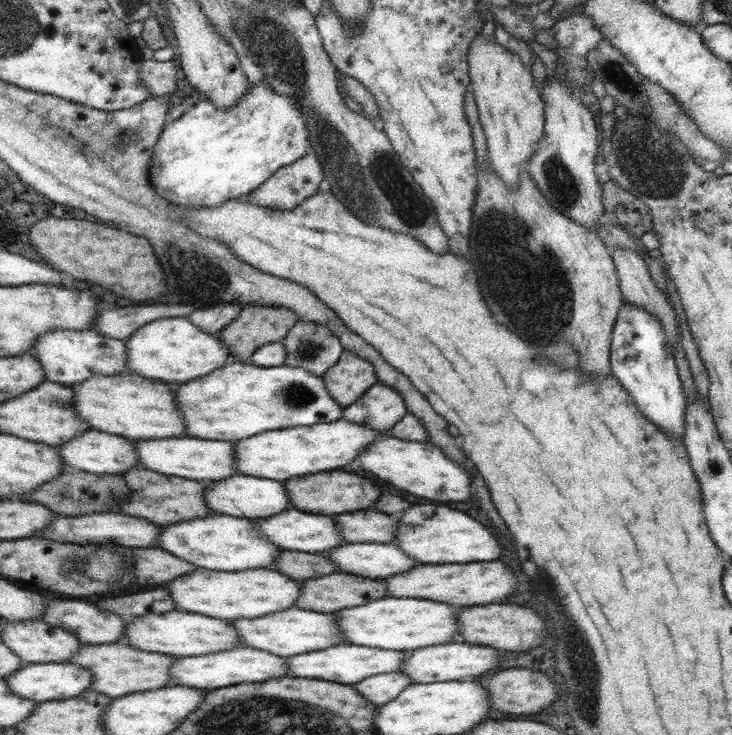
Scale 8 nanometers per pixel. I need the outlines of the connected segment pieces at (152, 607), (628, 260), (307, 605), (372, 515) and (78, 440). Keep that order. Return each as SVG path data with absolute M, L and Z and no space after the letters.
M162 587L141 589L139 592L115 596L115 598L99 598L90 603L99 609L115 613L126 619L175 609L169 592Z
M613 249L612 252L623 299L629 305L640 307L645 313L657 318L663 326L663 332L667 334L667 346L672 348L675 342L676 317L668 300L655 287L653 280L650 280L644 260L626 249Z
M333 571L333 573L321 577L302 581L299 599L293 603L293 607L327 614L334 613L343 608L356 607L371 600L381 599L385 596L387 596L387 588L385 588L384 580L371 580L363 576Z
M362 510L342 513L334 516L335 526L339 528L339 536L345 543L377 543L393 542L395 522L375 510Z
M87 429L87 431L77 433L75 437L55 448L57 454L59 454L59 458L63 460L63 464L70 471L119 475L125 473L125 471L129 471L133 467L140 467L137 454L133 452L133 443L135 441L115 436L115 434L99 432L97 429Z

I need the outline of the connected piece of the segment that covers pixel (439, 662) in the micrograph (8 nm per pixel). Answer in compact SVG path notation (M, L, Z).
M455 640L445 644L435 644L430 647L419 648L406 652L405 659L401 661L399 672L411 678L413 683L429 684L431 680L447 682L447 680L463 680L465 676L479 676L487 672L495 659L499 661L509 660L509 658L495 658L495 656L509 656L505 652L493 650L489 646L479 646L479 644L467 644Z

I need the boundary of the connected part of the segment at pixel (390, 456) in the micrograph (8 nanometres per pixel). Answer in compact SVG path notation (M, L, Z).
M381 435L357 455L357 460L363 464L364 472L413 496L437 502L461 502L471 498L471 476L467 470L461 468L455 460L449 460L441 448L428 441L415 442Z

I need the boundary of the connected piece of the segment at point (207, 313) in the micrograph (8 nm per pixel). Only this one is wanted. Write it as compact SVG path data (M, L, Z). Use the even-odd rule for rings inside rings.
M227 304L195 309L186 319L191 324L197 324L203 332L217 335L222 328L237 318L241 308L241 305Z

